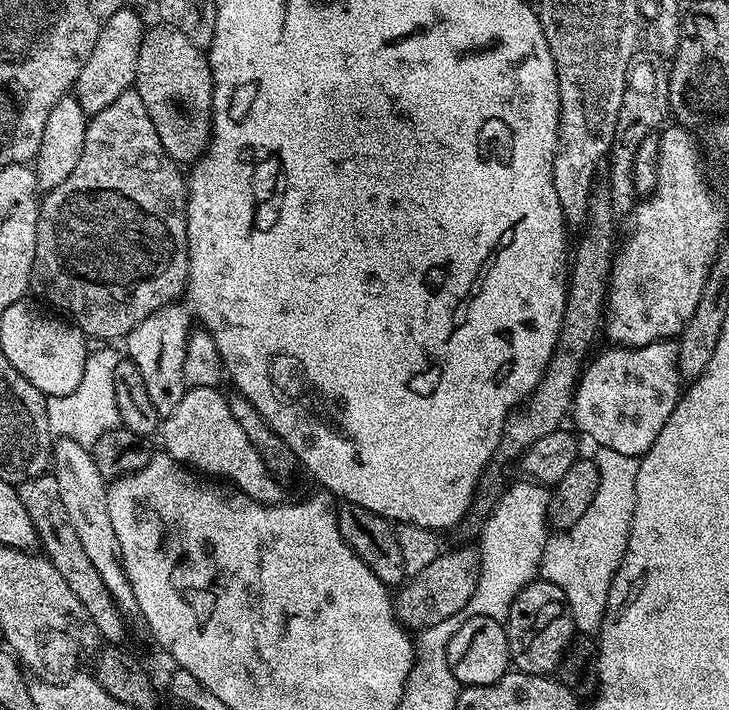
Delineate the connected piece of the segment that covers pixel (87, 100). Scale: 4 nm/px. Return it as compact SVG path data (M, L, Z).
M123 8L118 10L118 14L110 14L106 26L102 26L102 34L98 34L98 42L94 42L90 58L86 58L86 66L82 66L82 74L78 74L74 95L90 118L106 110L106 106L110 106L118 94L129 91L136 83L138 54L146 35L140 15L134 8Z

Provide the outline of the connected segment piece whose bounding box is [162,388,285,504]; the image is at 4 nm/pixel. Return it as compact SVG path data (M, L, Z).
M188 388L178 406L174 406L169 416L163 417L163 432L163 451L178 463L205 477L227 482L259 504L279 504L285 499L280 489L281 481L266 466L266 462L262 462L258 450L254 450L250 438L246 438L246 433L242 431L242 426L234 422L225 393L220 393L220 390Z

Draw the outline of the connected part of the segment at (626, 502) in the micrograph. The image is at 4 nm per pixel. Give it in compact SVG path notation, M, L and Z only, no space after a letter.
M603 449L602 454L595 457L596 467L600 469L600 489L594 494L586 514L574 522L574 526L563 529L547 541L541 556L539 575L546 581L558 586L565 594L572 621L579 633L595 635L599 633L604 620L605 608L609 600L610 582L622 562L622 554L626 554L626 546L630 538L630 526L634 518L634 502L636 501L636 479L640 469L640 461L635 456L623 456L618 450Z

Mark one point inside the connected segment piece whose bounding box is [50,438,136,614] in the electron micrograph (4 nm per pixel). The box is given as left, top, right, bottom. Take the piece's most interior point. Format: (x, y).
(84, 490)

